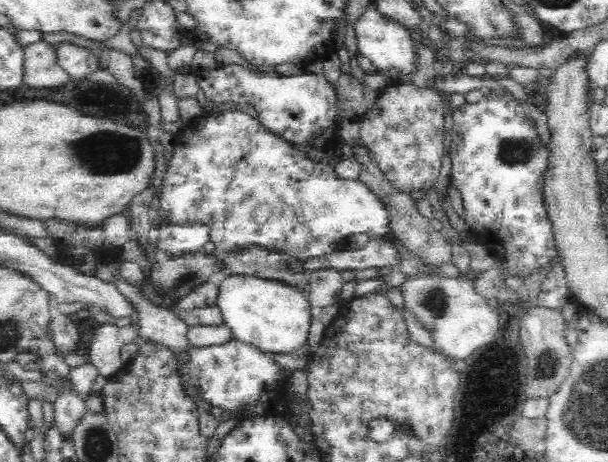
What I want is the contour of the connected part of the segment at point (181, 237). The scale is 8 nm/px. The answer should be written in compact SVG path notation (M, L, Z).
M162 221L157 246L177 257L202 250L208 240L210 229L203 224L170 225Z

